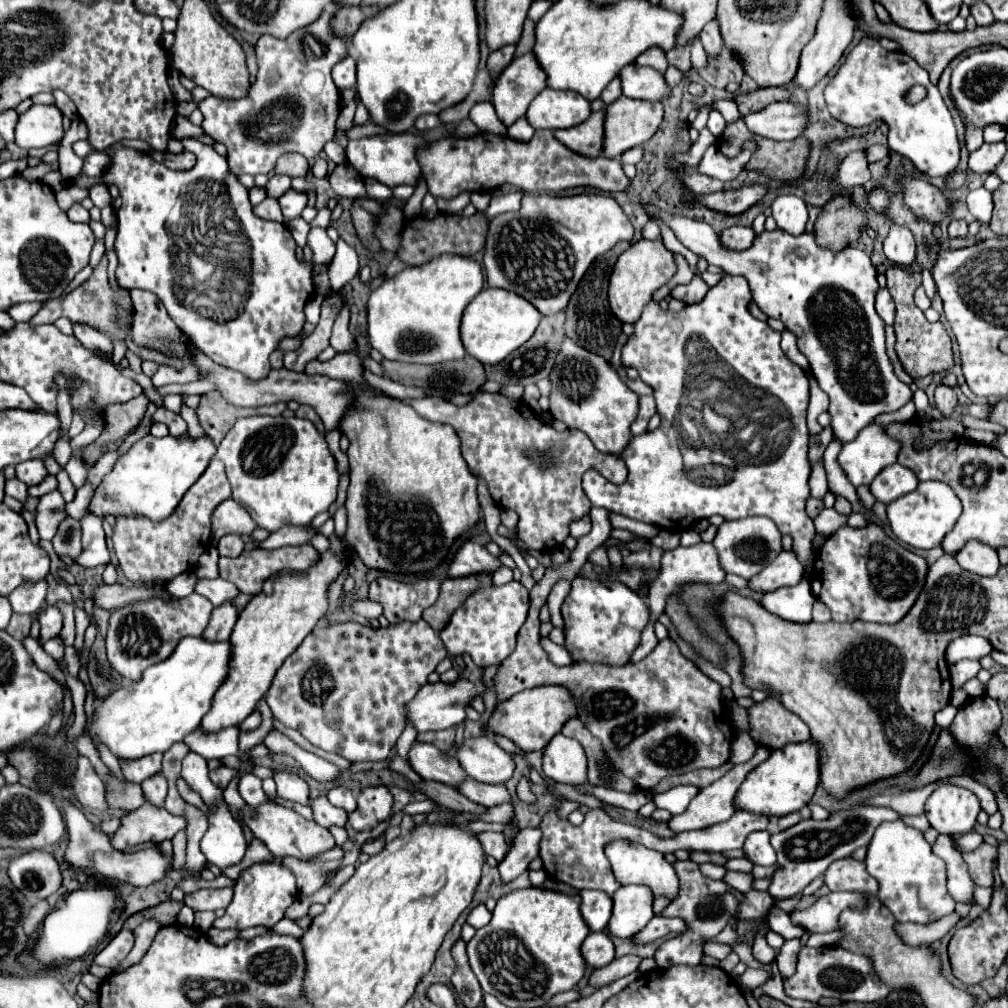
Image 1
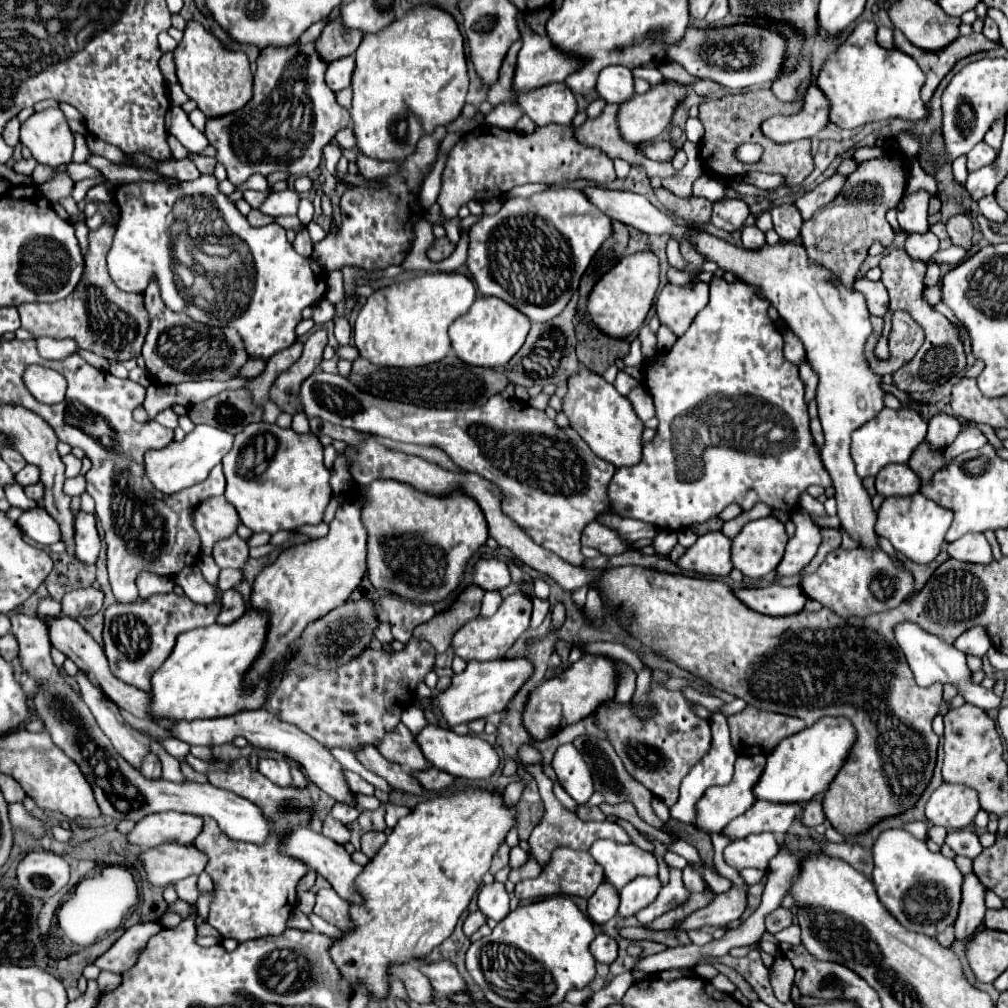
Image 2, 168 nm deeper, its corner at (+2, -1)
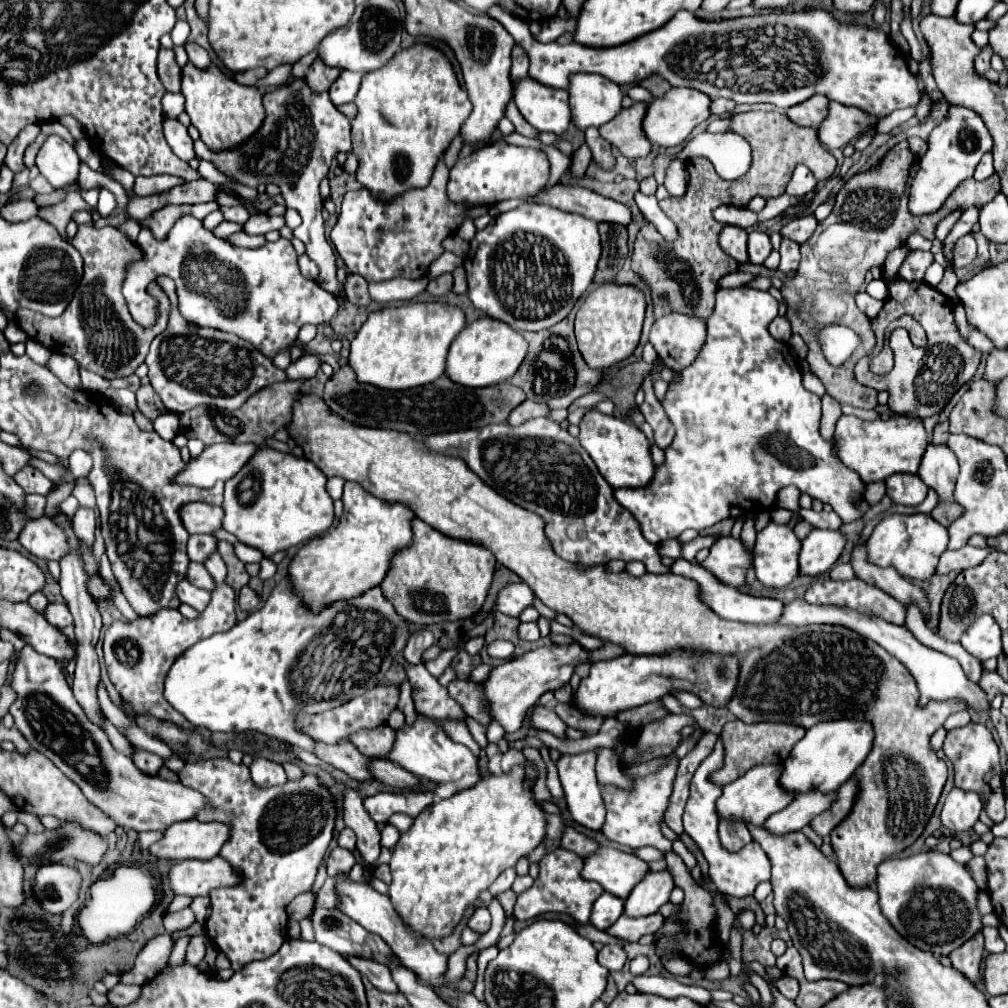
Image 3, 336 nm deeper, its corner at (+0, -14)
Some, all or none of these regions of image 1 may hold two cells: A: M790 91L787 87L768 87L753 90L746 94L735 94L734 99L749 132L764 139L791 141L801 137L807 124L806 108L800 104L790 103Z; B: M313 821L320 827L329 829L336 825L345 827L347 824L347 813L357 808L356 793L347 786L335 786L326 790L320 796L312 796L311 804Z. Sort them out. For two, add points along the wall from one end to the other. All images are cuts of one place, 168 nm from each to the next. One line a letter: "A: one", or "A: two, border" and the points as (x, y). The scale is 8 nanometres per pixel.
A: two, border (788, 101), (771, 101), (763, 107), (745, 113), (742, 116)
B: two, border (324, 793), (332, 804), (342, 807), (347, 812)

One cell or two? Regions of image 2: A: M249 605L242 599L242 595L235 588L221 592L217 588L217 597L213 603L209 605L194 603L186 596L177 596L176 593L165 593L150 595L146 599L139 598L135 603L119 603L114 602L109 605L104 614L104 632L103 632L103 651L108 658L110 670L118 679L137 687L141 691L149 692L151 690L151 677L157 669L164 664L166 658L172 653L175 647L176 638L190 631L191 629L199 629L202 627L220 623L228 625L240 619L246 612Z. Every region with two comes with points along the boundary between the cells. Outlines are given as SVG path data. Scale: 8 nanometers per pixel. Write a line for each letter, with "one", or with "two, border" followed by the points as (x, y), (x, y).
A: two, border (221, 592), (220, 611), (216, 618), (217, 621)

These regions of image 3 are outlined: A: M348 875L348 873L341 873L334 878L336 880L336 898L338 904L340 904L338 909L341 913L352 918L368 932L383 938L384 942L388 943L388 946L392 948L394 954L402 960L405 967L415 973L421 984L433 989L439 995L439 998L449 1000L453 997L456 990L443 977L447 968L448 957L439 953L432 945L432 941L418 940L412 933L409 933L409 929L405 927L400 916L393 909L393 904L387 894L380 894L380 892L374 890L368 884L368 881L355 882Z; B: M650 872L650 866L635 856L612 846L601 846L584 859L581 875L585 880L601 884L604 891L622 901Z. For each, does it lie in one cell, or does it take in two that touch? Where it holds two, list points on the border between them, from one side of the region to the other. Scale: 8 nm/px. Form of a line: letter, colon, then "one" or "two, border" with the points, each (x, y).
A: one
B: one

